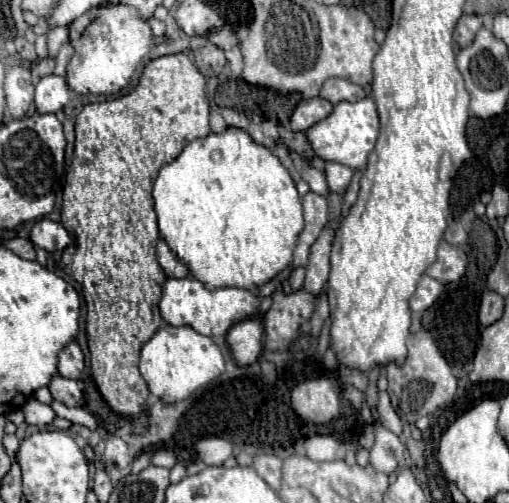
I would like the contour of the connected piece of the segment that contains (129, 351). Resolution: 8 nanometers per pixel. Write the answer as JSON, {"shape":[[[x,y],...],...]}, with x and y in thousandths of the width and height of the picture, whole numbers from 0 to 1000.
{"shape":[[[360,105],[320,109],[293,121],[257,185],[202,205],[175,205],[147,237],[147,300],[132,344],[141,350],[130,350],[120,443],[151,487],[136,487],[124,499],[120,531],[163,571],[163,590],[171,598],[167,658],[179,702],[179,750],[218,817],[253,833],[261,841],[261,861],[269,865],[281,865],[293,853],[293,769],[269,738],[273,698],[320,642],[312,594],[328,555],[305,499],[312,451],[297,376],[320,328],[336,324],[371,280],[407,272],[411,264],[403,153]]]}

